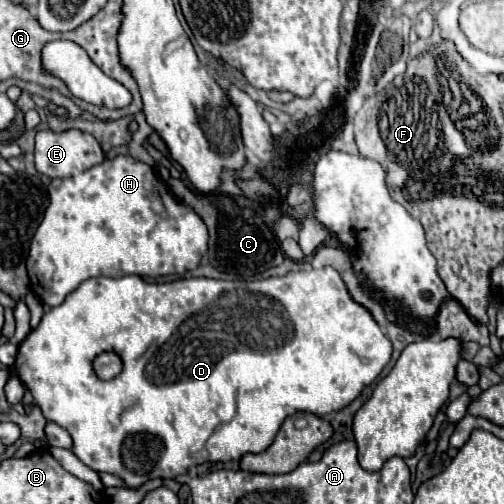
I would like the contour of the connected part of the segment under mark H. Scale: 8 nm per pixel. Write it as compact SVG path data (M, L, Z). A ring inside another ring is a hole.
M130 155L106 159L104 163L76 177L52 179L48 193L50 205L32 237L26 269L30 289L42 303L48 303L50 307L60 305L70 291L90 277L182 275L196 269L208 251L208 229L200 215L196 215L196 211L192 211L188 205L178 203L158 181L150 165L136 161Z

